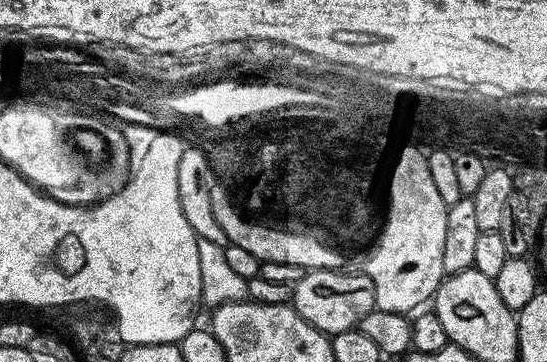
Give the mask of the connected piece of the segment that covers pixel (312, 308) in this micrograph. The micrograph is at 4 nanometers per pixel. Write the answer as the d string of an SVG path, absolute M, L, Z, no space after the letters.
M312 269L303 272L294 286L294 310L312 327L322 333L333 335L340 331L357 329L360 319L376 306L372 279L361 271L346 273L342 269Z

